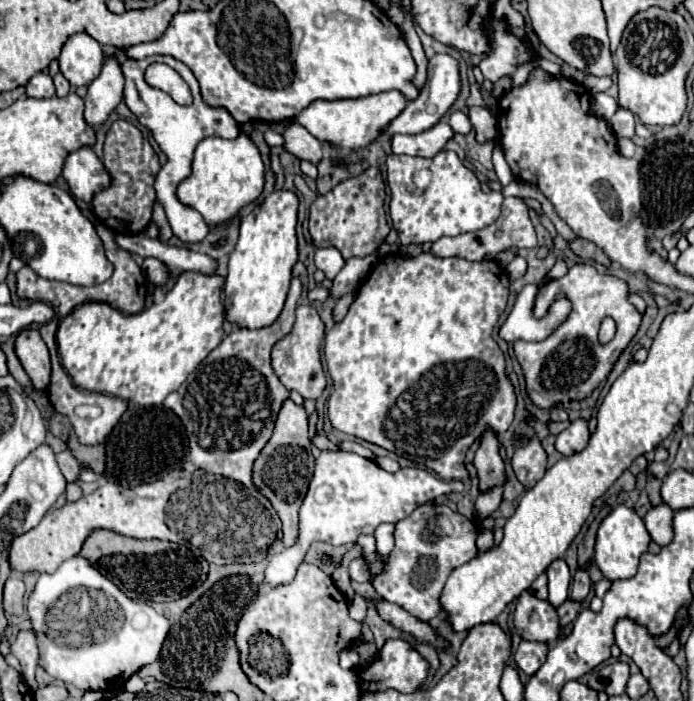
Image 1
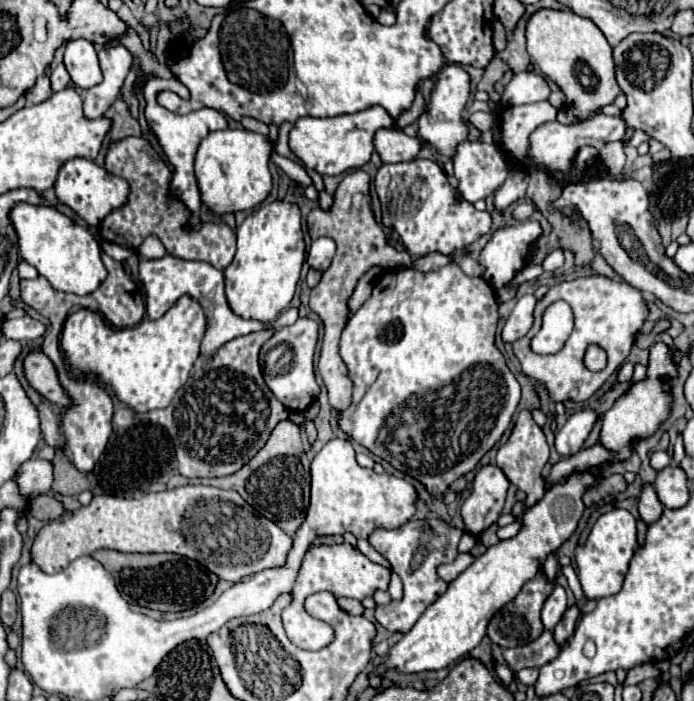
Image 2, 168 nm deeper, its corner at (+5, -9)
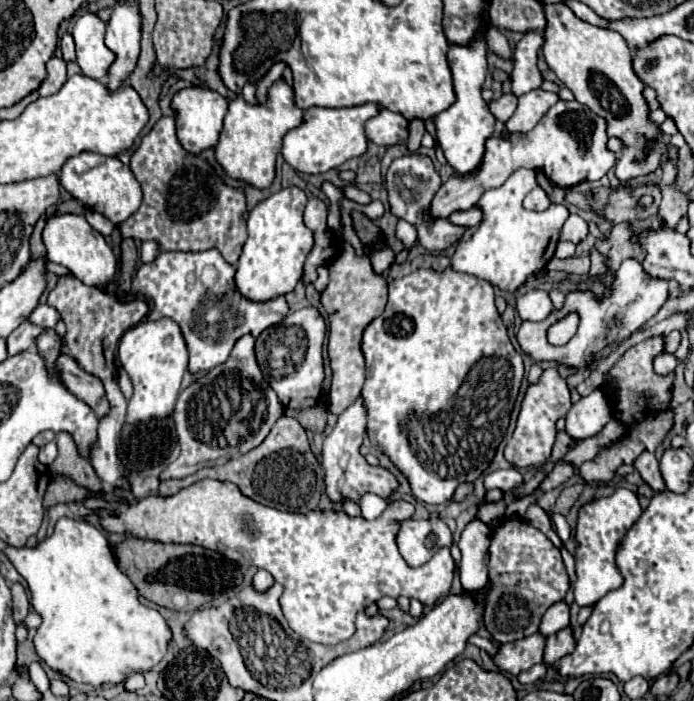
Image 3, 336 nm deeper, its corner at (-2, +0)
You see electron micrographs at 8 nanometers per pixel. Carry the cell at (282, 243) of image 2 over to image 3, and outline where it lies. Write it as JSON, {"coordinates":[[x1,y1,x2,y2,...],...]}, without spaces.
{"coordinates":[[283,188,277,194,271,194,267,200,259,202,247,218,247,230,249,230,249,238,243,246,241,258,237,262,237,274,235,274,235,284,239,288,239,292,247,298,247,300,273,300,273,296,285,296,289,292,295,290,295,286,299,284,301,276,303,276,303,264,307,254,313,248,313,232,303,224,303,210,307,204,307,196,303,190,299,188]]}

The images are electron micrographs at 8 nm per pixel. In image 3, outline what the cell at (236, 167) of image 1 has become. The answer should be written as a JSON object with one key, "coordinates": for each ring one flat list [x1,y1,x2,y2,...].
{"coordinates":[[277,80,269,94,267,104,251,106,241,96,237,96,229,104,229,112,223,120,223,130,219,134,219,142,215,146,215,160,225,170,229,178,247,182,259,190,271,186,275,178,275,158,281,152,283,136,297,128,303,120,303,112,295,108,293,102,293,88,289,88,283,80]]}

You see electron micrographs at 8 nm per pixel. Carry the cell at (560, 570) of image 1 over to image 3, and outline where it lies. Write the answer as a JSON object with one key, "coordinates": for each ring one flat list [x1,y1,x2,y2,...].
{"coordinates":[[565,600,553,604,553,606,545,612,545,616,543,616,543,620,541,620,539,632,541,632,543,636,549,636,549,634,555,634,555,632,559,632,561,628,565,628,565,626,569,624,569,610,571,610,571,608,569,608,569,604,567,604]]}

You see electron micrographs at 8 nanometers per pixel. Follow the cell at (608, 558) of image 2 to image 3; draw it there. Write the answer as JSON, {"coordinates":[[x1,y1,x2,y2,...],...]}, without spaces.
{"coordinates":[[617,488,611,496,591,502,579,510,579,520,577,520,577,530,575,530,575,538,577,538,575,602,579,606,595,604,607,592,617,590,623,584,623,576,615,564,615,554,621,540,639,518,641,518,639,500,627,488]]}

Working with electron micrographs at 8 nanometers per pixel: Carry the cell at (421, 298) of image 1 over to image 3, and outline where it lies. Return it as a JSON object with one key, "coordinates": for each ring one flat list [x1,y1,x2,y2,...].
{"coordinates":[[447,266,441,272,429,270,429,268,419,268,419,270,411,272,409,276,391,280,385,312,381,316,377,316,375,320,371,320,369,328,365,328,363,340,361,340,361,350,363,350,365,362,367,362,367,380,365,380,363,392,361,392,361,400,363,400,365,412,367,412,367,434,369,434,371,444,377,446,383,454,387,454,393,460,393,464,409,478,409,484,411,484,417,500,427,502,427,504,447,502,461,482,473,482,475,478,479,478,485,472,485,468,489,466,489,462,493,460,495,450,509,426,509,414,515,406,519,386,523,380,523,358,519,358,519,354,515,352,515,348,507,336,507,328,505,328,505,324,497,312,497,306,495,306,493,286,485,280,475,278,475,276,457,272,451,266]]}

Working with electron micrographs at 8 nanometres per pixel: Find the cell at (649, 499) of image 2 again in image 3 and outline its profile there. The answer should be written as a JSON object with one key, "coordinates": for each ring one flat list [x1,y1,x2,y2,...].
{"coordinates":[[641,452,641,456,635,460,633,466,639,470,641,478,651,486,651,490,655,494,665,490,665,482,663,482,661,470,659,470,659,462,657,462,657,458,655,458,653,452]]}

